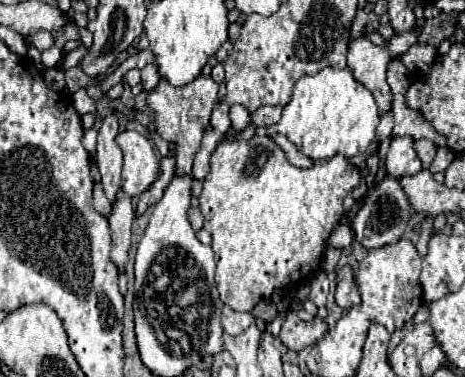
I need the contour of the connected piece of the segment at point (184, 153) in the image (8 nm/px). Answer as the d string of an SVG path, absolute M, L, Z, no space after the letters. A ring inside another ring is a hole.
M199 75L195 81L183 85L183 87L173 87L169 85L165 79L159 81L157 89L153 89L147 95L147 105L155 111L155 125L157 125L157 133L169 141L177 145L177 175L191 175L191 165L193 165L193 157L201 145L205 127L209 123L215 99L217 99L217 91L219 85L211 79L211 77L203 77Z

